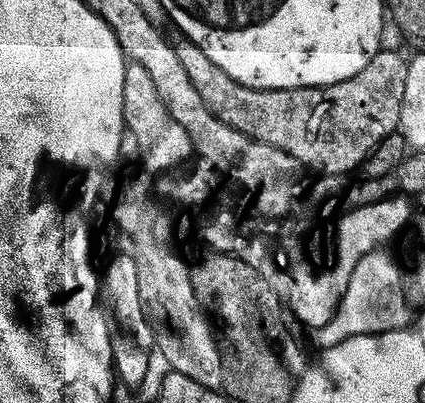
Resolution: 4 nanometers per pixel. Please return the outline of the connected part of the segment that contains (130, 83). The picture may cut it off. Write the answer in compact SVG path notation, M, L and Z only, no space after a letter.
M128 62L125 66L125 81L123 82L123 122L126 130L137 137L139 159L148 167L148 172L162 173L188 162L192 158L193 148L189 141L189 133L173 121L169 109L161 101L153 81L149 81L149 73L141 69L139 63Z

